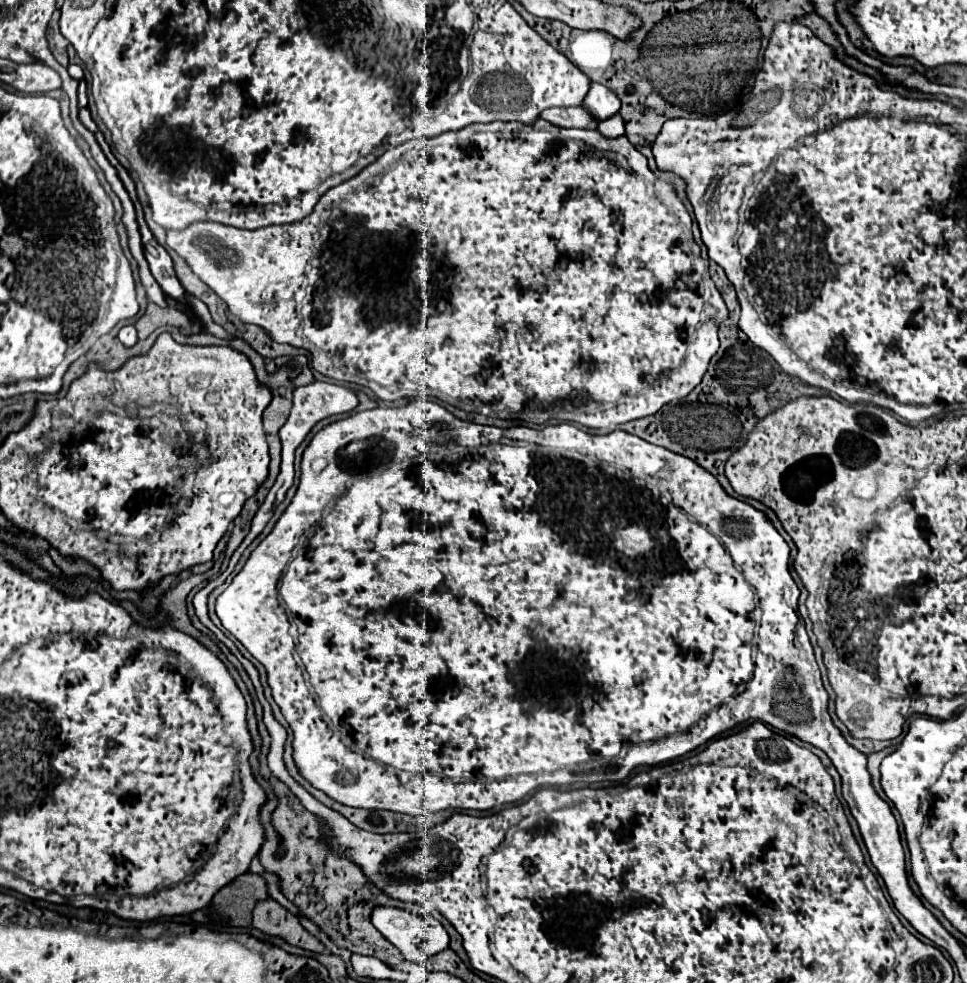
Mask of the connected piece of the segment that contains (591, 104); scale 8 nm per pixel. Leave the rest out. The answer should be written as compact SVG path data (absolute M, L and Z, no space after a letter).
M593 82L581 106L585 106L595 118L605 120L605 118L609 118L609 116L619 112L621 102L619 102L619 98L609 88Z

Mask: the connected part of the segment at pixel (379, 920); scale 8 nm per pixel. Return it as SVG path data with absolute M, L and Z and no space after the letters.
M375 906L371 910L371 922L411 962L425 964L431 956L435 956L437 952L441 952L449 946L449 936L443 930L441 922L431 918L431 916L425 916L425 914L415 914L415 912L409 912L405 908L393 908L393 906Z

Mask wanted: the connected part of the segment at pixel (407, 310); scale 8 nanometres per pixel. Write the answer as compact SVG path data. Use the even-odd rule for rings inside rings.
M537 118L531 126L521 122L469 124L431 140L409 140L379 156L377 162L351 180L323 194L309 218L301 222L259 230L197 222L181 232L169 230L167 246L229 304L235 318L259 324L275 342L309 350L315 370L329 378L367 386L380 400L389 402L413 396L427 400L439 398L447 404L459 404L461 410L487 416L523 410L527 424L545 424L553 418L559 422L579 422L589 428L609 428L651 416L669 402L679 402L701 382L709 360L719 348L717 330L721 322L729 318L729 310L709 276L709 262L701 258L701 250L693 240L689 212L677 198L673 186L653 176L647 158L625 136L605 138L597 130L557 128L543 118ZM429 246L433 246L435 252L431 252L429 282L423 284L419 280L417 262L429 262Z

